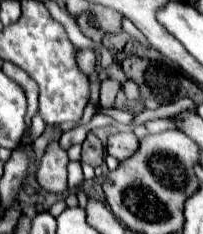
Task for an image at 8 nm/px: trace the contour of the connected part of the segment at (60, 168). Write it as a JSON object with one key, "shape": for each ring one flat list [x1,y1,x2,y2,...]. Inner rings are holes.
{"shape":[[57,140,51,142,37,170,39,186,55,194,65,192,67,190,67,164,69,164,67,152,57,144]]}

